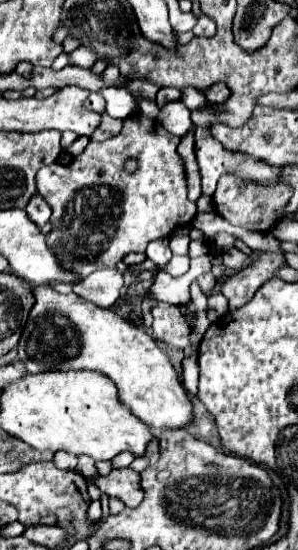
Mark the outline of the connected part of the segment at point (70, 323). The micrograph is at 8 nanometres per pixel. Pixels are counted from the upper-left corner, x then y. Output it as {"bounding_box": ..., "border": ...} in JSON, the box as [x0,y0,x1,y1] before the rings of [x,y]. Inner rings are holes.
{"bounding_box":[19,285,193,429],"border":[[[41,285],[33,289],[35,293],[35,307],[31,311],[33,325],[25,325],[23,335],[19,339],[19,361],[27,367],[29,373],[43,373],[43,371],[77,371],[89,369],[107,375],[119,389],[119,399],[135,413],[143,423],[155,429],[185,429],[193,423],[193,407],[183,389],[179,375],[163,349],[157,347],[151,335],[147,335],[141,327],[131,325],[123,317],[119,317],[111,309],[95,307],[91,301],[77,297],[75,293],[61,295],[49,285]]]}

